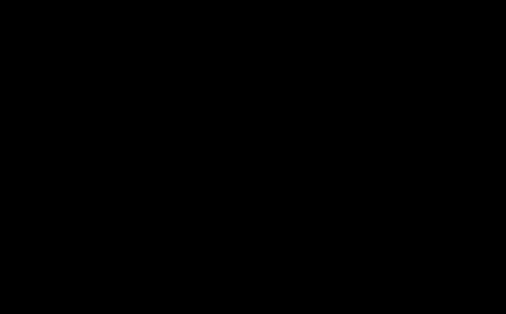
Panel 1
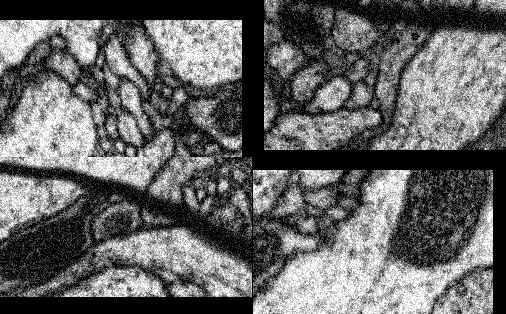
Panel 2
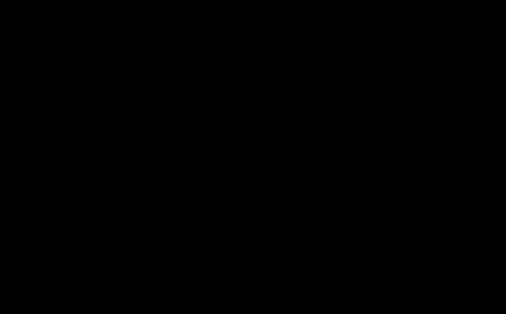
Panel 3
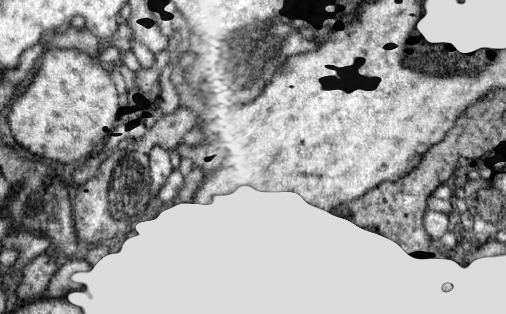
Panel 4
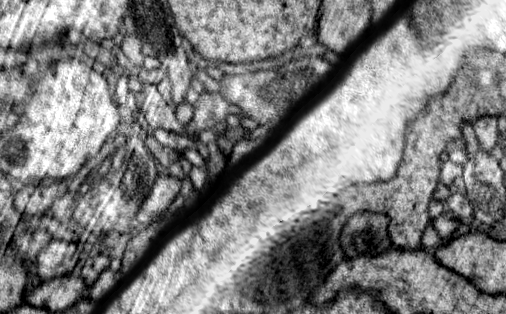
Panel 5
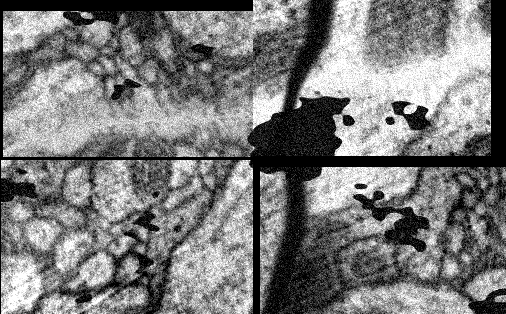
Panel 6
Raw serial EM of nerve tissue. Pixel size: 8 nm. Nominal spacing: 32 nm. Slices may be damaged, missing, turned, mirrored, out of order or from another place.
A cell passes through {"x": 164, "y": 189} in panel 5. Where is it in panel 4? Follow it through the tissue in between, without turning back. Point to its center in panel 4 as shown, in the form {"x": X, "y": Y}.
{"x": 161, "y": 166}

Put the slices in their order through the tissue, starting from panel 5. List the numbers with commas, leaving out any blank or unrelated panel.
5, 6, 2, 4

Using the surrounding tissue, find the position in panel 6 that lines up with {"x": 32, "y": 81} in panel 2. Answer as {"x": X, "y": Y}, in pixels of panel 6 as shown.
{"x": 45, "y": 63}

